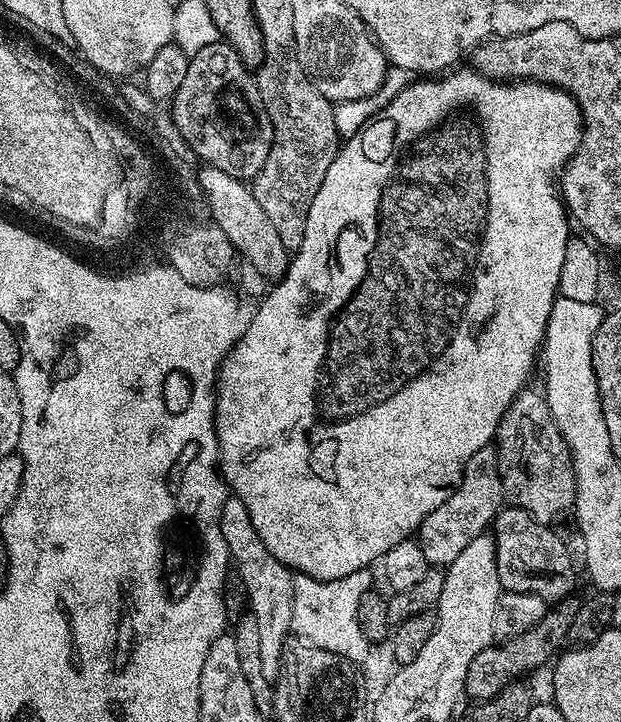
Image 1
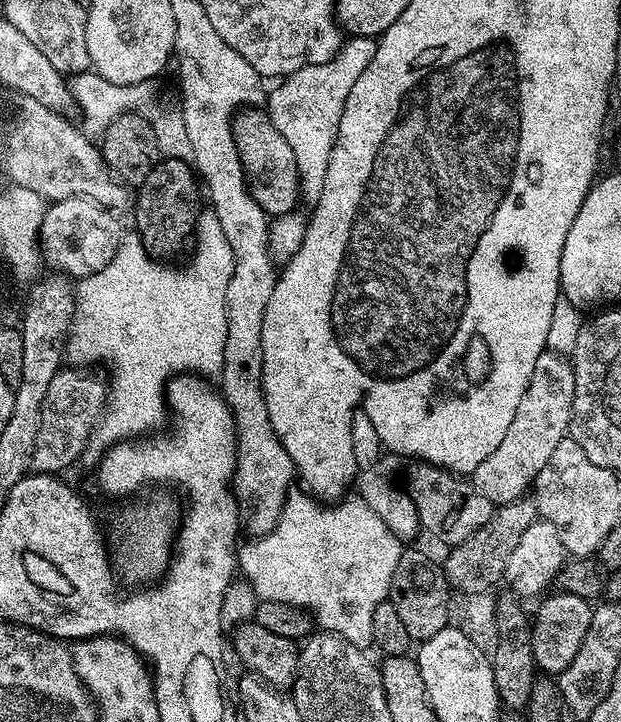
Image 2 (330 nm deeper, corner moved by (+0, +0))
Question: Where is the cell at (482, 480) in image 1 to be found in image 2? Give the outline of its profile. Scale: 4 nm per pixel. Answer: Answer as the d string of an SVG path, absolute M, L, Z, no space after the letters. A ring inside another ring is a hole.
M546 350L538 358L538 363L534 366L534 374L530 374L530 386L526 386L526 394L522 394L522 402L518 402L518 411L515 412L510 426L506 429L506 434L502 442L498 445L498 450L490 454L490 458L485 458L477 468L470 474L470 482L482 498L489 500L493 506L514 503L525 495L535 485L536 476L546 466L550 459L550 454L554 454L554 446L562 442L570 432L572 422L572 403L574 402L574 370L571 359L567 355L551 350Z

